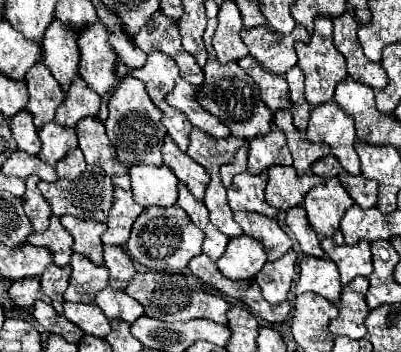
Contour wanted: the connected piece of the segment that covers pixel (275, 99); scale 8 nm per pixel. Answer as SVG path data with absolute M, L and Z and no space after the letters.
M243 57L239 61L239 67L249 75L253 77L253 81L259 85L261 89L261 99L263 103L271 109L271 111L277 111L277 109L289 109L291 103L289 103L289 89L287 89L287 81L281 77L281 75L271 75L267 73L257 61L255 57Z

